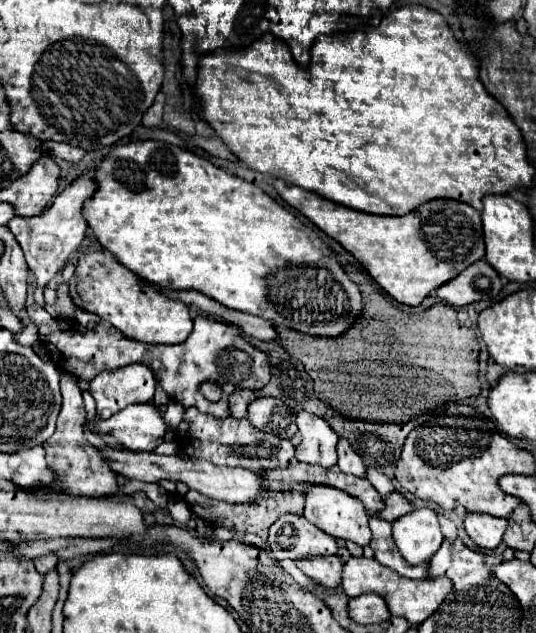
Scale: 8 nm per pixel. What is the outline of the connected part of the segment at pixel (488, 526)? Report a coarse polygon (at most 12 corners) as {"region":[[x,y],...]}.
{"region":[[465,515],[465,531],[479,547],[503,541],[507,519]]}

